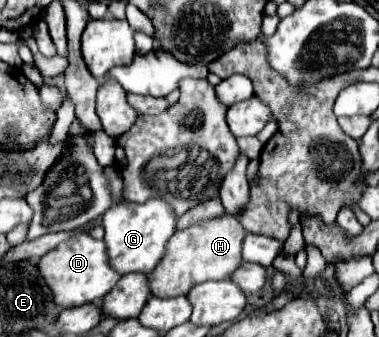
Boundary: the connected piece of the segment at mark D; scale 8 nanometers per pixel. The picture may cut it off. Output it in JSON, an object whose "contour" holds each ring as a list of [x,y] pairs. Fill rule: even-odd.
{"contour":[[[77,234],[71,240],[59,244],[51,252],[47,252],[45,256],[41,256],[37,262],[37,270],[43,276],[45,284],[49,286],[49,290],[53,294],[53,302],[59,308],[73,308],[73,306],[97,302],[121,278],[121,274],[115,274],[107,266],[105,242],[95,240],[89,234]]]}

